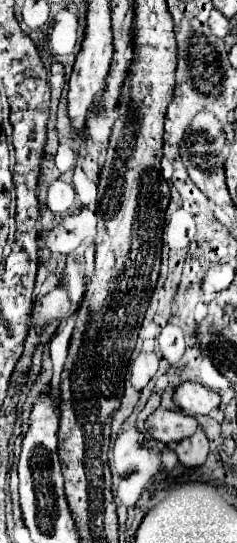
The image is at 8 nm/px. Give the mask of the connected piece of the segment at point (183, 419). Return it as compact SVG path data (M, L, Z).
M157 408L145 422L145 430L165 444L177 444L183 438L189 438L199 428L193 416L183 412L173 412L167 408Z

